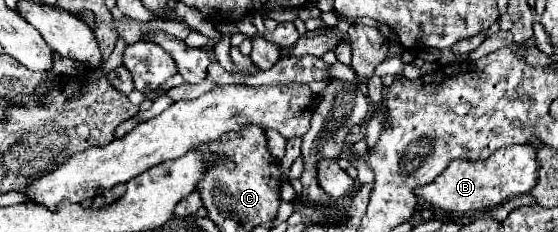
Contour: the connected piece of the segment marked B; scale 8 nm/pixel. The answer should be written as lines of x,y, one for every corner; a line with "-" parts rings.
511,145
495,151
485,161
453,161
433,183
417,187
415,195
425,199
435,209
447,213
467,213
467,211
487,211
495,205
529,193
537,183
537,157
533,145

